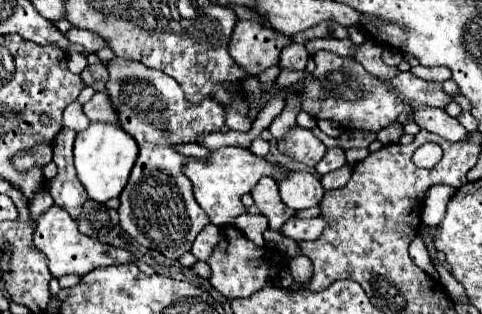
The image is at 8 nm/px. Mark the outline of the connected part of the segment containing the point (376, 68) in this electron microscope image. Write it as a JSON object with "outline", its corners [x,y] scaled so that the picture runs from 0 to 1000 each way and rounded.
{"outline":[[[770,127],[753,134],[753,140],[741,140],[741,178],[737,191],[745,204],[753,204],[757,223],[766,223],[774,242],[799,255],[799,261],[811,261],[811,248],[824,236],[824,217],[811,217],[803,210],[795,191],[790,191],[790,140],[774,140]]]}

